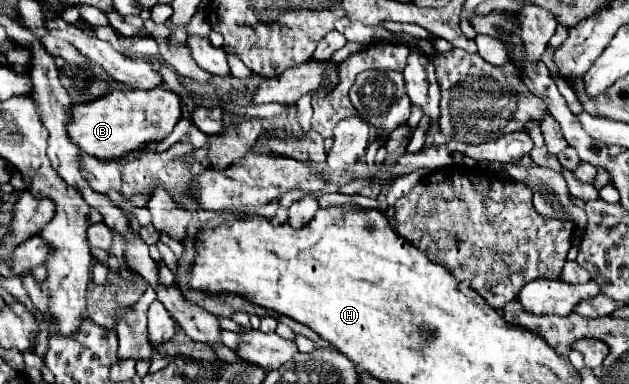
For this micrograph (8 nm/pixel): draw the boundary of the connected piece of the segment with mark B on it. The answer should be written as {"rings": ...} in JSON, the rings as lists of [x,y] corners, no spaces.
{"rings":[[[155,87],[151,91],[111,91],[93,101],[71,105],[67,117],[69,121],[65,127],[69,139],[83,153],[95,155],[95,159],[111,161],[123,157],[127,151],[143,147],[149,141],[165,139],[181,117],[181,99],[177,93],[163,87]]]}

